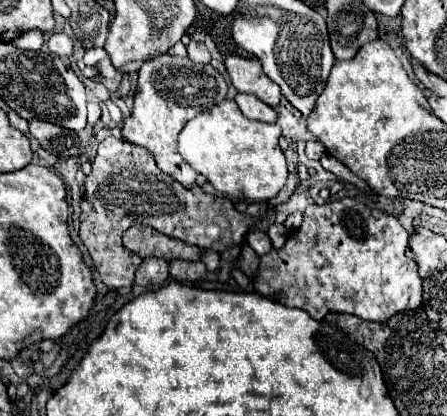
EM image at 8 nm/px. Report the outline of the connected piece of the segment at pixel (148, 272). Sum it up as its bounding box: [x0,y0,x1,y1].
[136,259,170,287]

